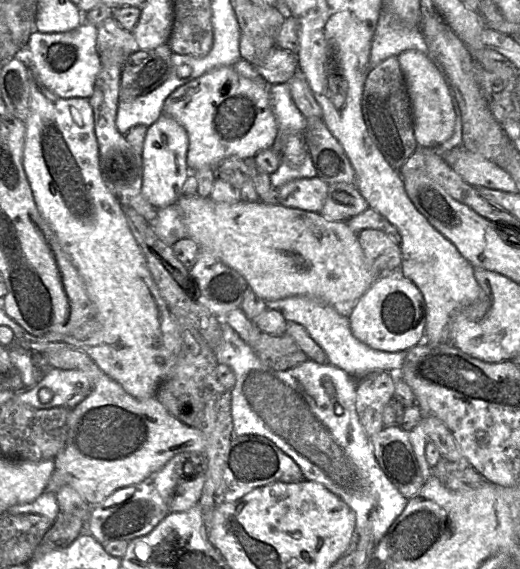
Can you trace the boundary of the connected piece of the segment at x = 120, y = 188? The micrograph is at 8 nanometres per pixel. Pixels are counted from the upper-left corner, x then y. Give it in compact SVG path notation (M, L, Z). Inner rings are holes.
M101 62L93 92L88 98L94 115L94 130L99 147L100 170L104 183L114 193L120 204L133 207L151 225L157 211L142 196L142 155L133 150L116 126L122 70L123 66L121 64L105 64Z

